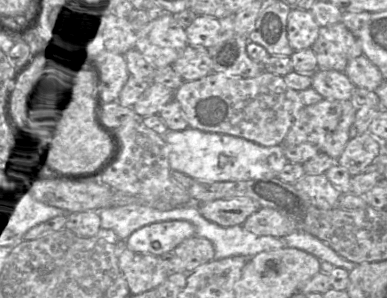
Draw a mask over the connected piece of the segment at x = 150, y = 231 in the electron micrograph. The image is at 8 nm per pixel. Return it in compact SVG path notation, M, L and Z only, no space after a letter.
M168 220L137 229L125 240L125 244L132 251L160 256L195 234L195 227L189 221Z

